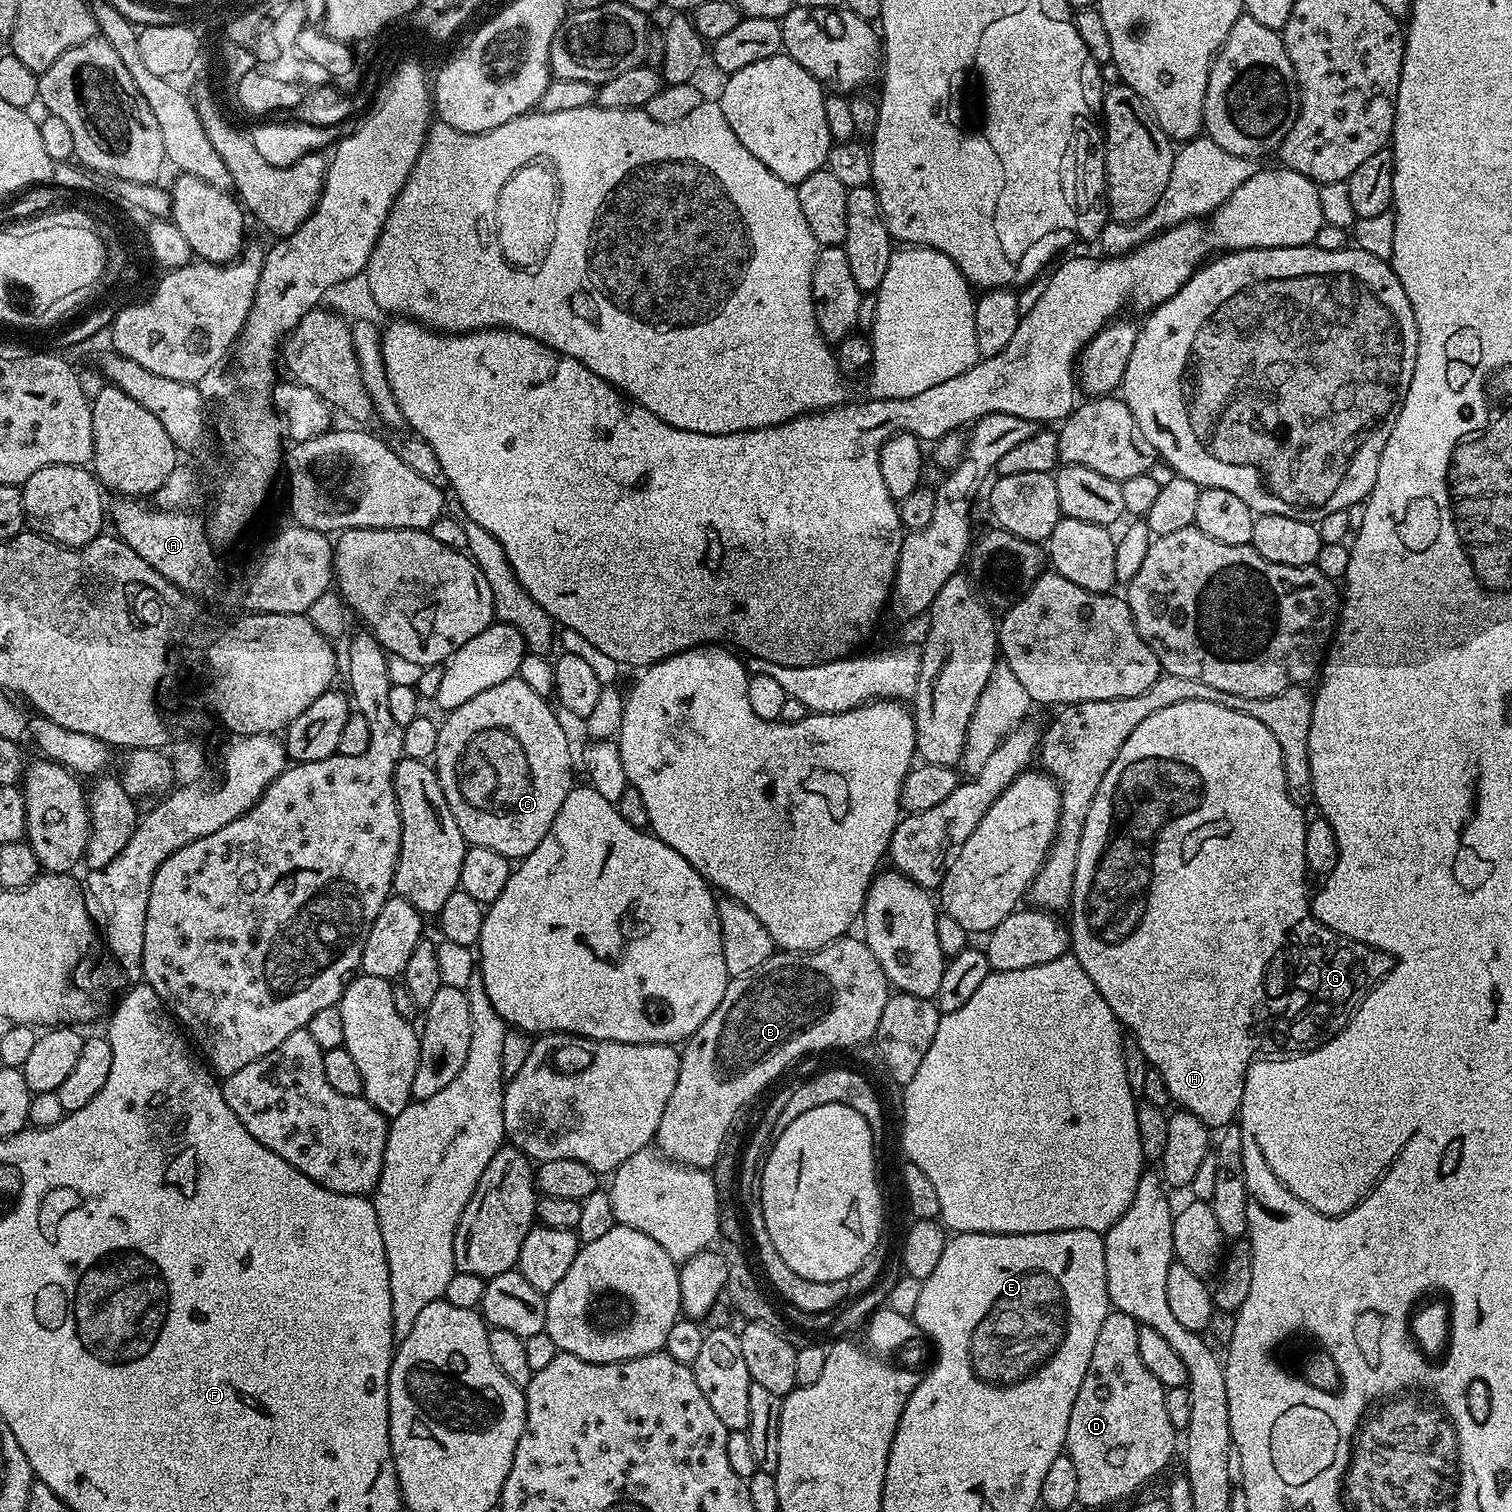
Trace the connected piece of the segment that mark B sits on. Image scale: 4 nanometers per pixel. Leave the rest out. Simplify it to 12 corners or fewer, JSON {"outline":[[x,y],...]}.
{"outline":[[863,939],[729,979],[680,1052],[655,1147],[711,1169],[807,1052],[875,1037]]}

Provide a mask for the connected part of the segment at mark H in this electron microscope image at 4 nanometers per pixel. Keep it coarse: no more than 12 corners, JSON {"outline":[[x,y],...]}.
{"outline":[[1258,718],[1122,742],[1071,955],[1212,1130],[1260,972],[1320,940]]}

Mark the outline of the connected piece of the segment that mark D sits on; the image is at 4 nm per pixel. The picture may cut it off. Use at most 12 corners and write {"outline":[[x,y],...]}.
{"outline":[[1109,1311],[1066,1454],[1077,1501],[1132,1496],[1172,1460],[1166,1389]]}

